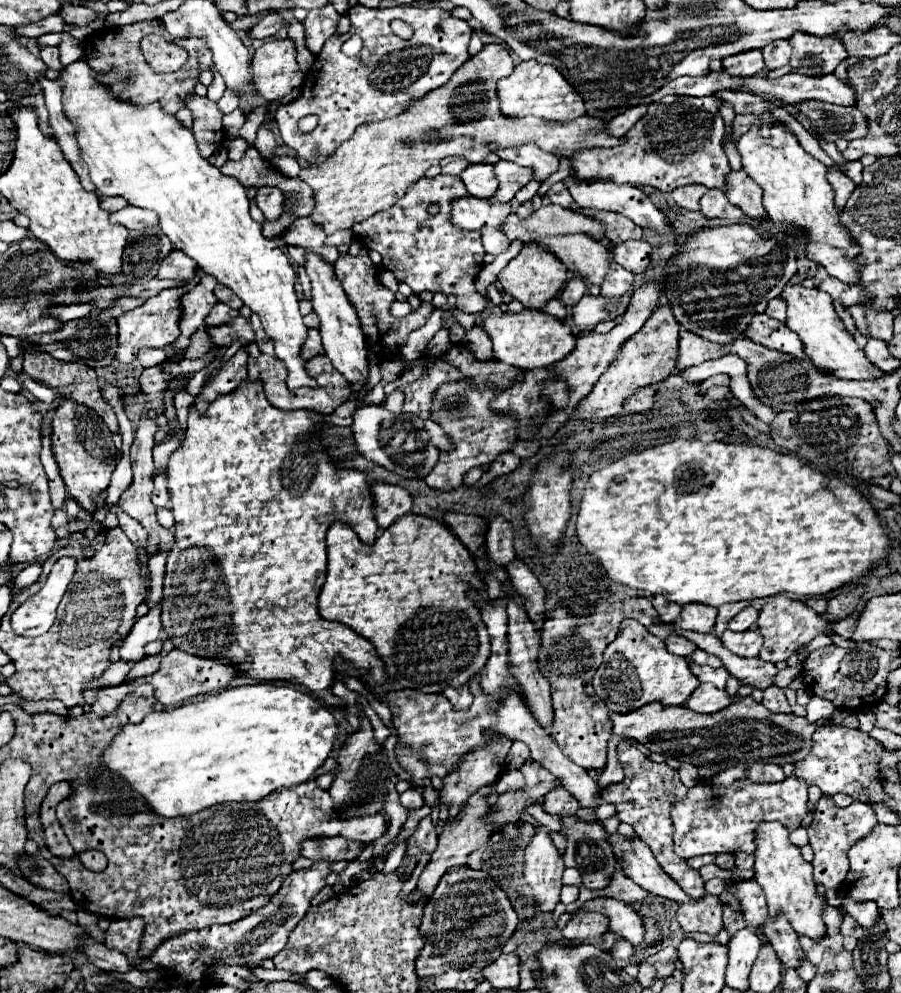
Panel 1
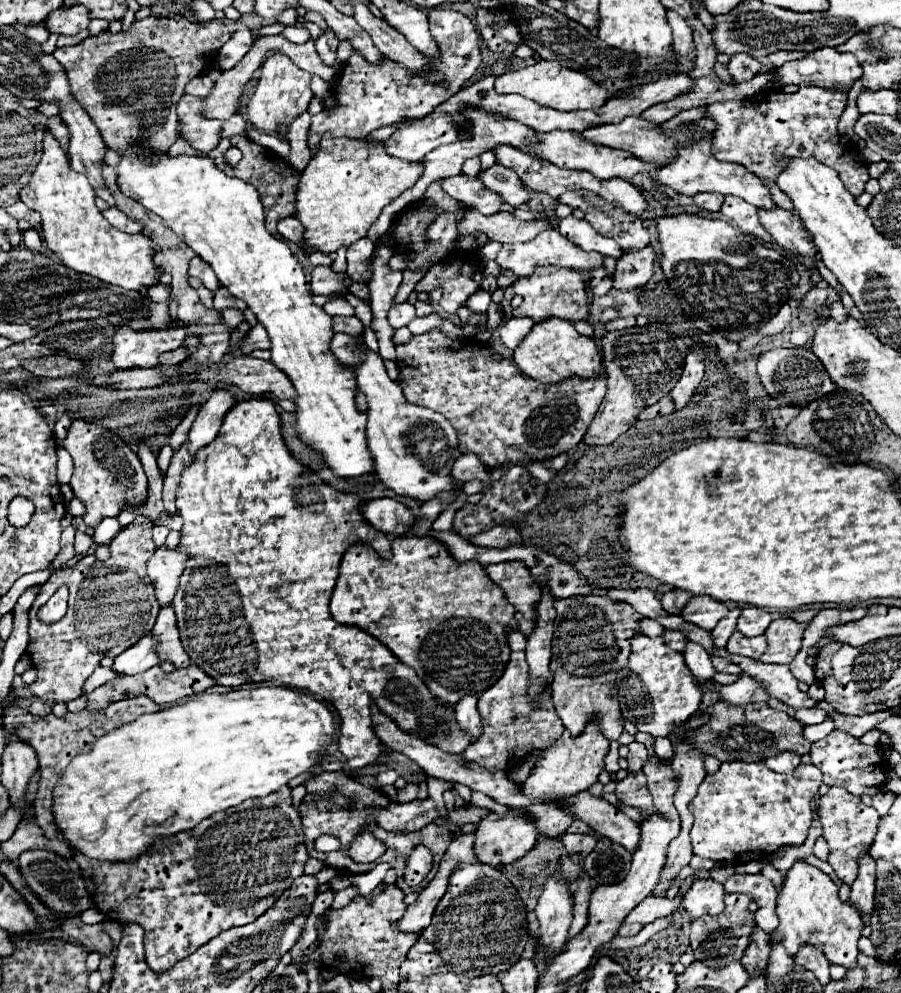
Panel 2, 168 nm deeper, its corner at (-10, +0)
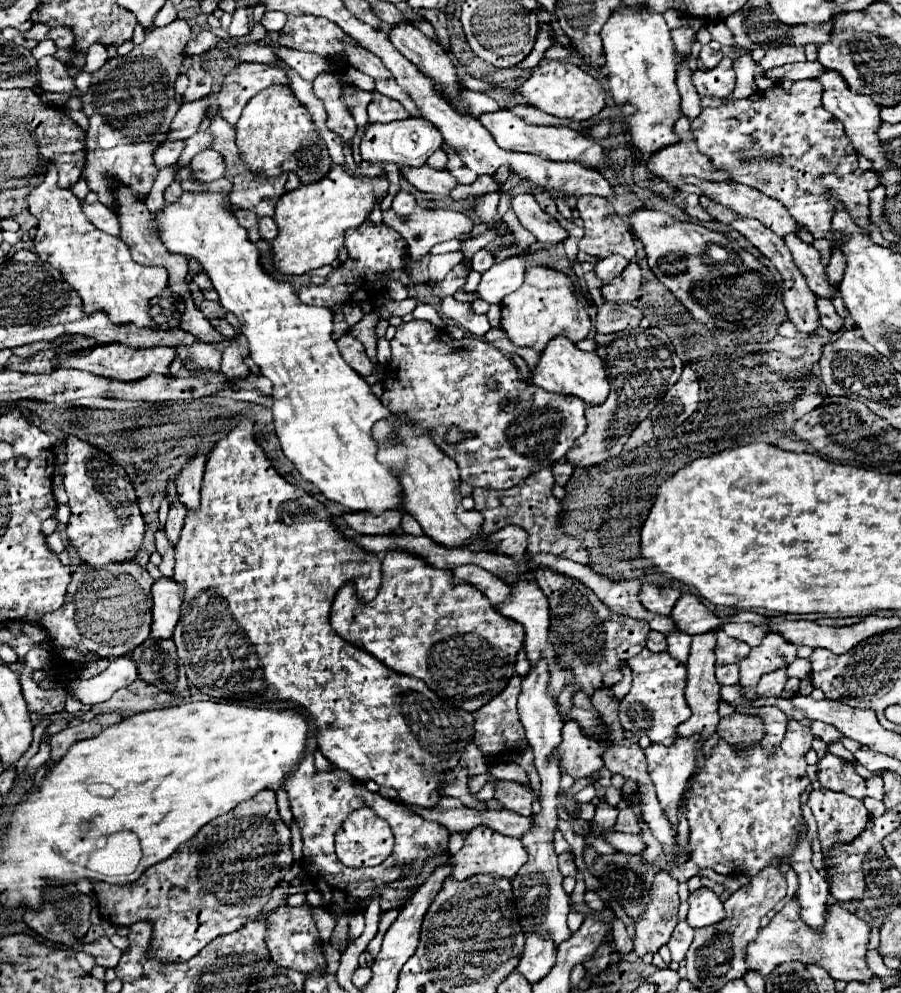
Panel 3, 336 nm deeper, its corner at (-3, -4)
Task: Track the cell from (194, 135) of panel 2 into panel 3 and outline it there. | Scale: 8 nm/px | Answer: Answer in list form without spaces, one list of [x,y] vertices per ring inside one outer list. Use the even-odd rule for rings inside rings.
[[[165,140],[157,150],[155,150],[155,164],[159,168],[171,166],[179,160],[179,154],[185,148],[185,140]]]

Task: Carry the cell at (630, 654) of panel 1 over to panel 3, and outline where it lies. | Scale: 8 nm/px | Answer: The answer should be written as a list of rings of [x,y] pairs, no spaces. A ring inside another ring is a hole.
[[[643,648],[637,656],[629,660],[633,672],[633,684],[627,696],[619,702],[619,722],[621,726],[635,734],[637,738],[647,736],[653,744],[671,746],[677,734],[677,726],[691,716],[691,708],[685,702],[685,666],[671,658],[667,652],[651,652]]]

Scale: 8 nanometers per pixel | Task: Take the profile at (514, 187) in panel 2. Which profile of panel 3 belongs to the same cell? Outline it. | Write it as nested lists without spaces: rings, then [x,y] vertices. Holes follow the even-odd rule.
[[[517,194],[511,200],[511,208],[517,214],[523,228],[527,228],[539,242],[561,242],[567,238],[567,232],[547,216],[533,194]]]

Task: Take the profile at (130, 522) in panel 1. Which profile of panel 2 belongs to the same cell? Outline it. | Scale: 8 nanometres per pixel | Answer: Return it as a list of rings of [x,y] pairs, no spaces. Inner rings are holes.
[[[156,548],[148,562],[148,576],[154,584],[160,606],[170,606],[186,566],[186,554],[180,548]]]

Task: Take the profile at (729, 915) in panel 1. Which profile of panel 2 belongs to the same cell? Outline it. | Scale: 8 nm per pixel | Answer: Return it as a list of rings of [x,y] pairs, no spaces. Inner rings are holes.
[[[754,928],[752,934],[754,944],[748,946],[746,954],[742,956],[742,966],[748,970],[748,974],[754,974],[754,970],[762,970],[766,976],[766,962],[770,960],[770,946],[768,946],[768,934],[764,930]]]

